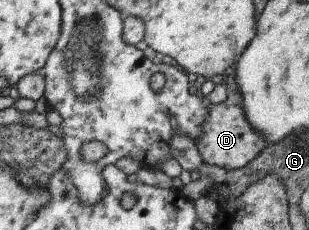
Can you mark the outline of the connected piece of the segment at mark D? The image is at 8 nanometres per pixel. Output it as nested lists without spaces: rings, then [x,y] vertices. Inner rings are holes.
[[[238,87],[228,88],[223,102],[211,103],[207,111],[207,122],[203,123],[202,137],[196,142],[204,163],[226,169],[238,169],[250,163],[269,143],[264,134],[253,130],[245,116],[243,97]]]

